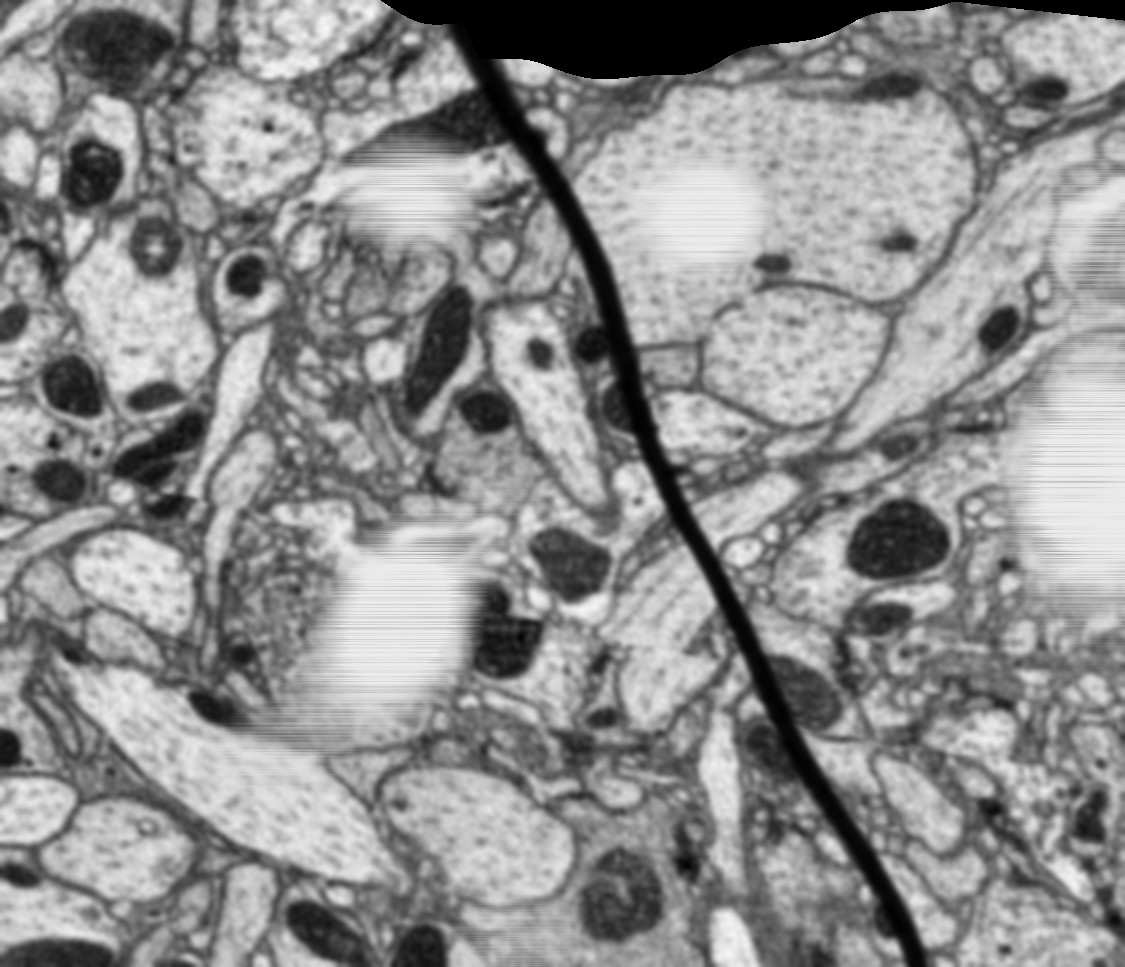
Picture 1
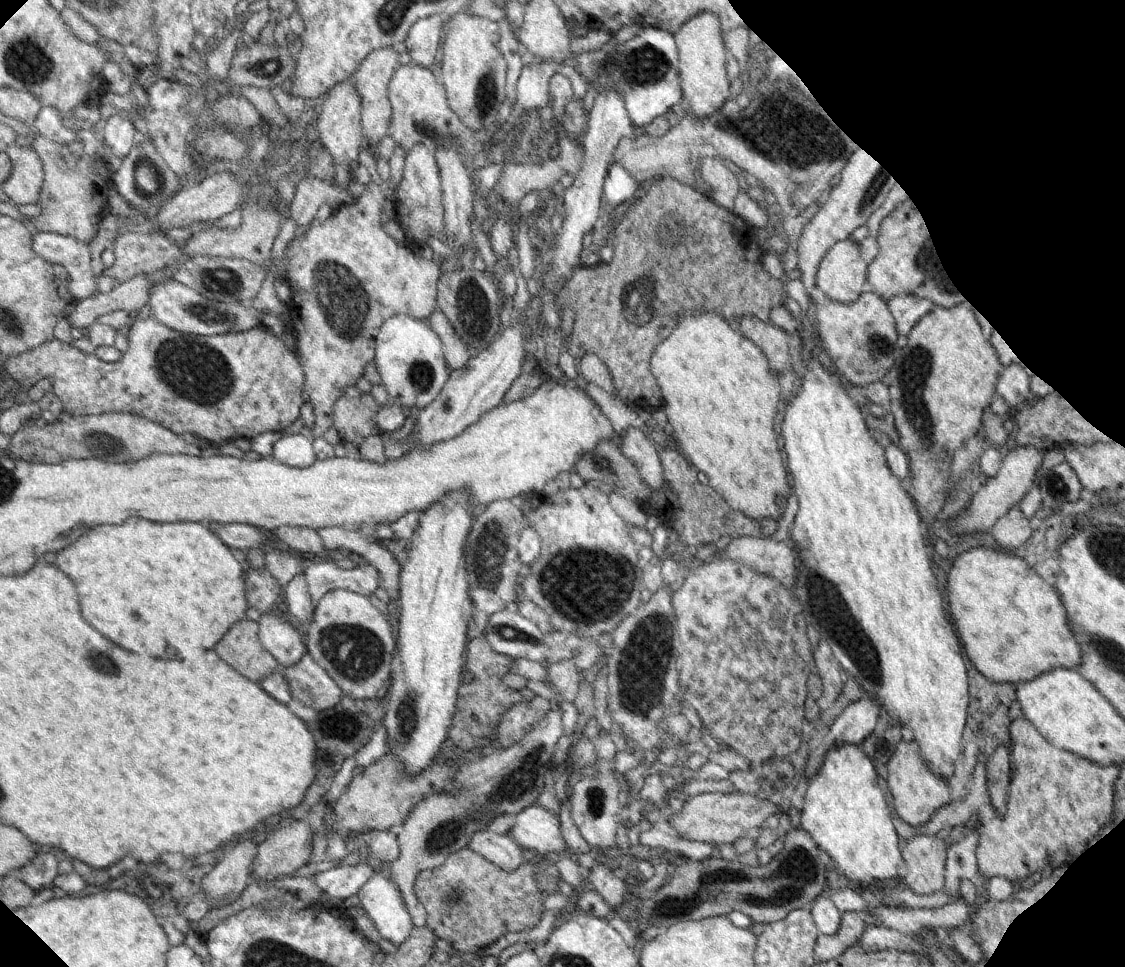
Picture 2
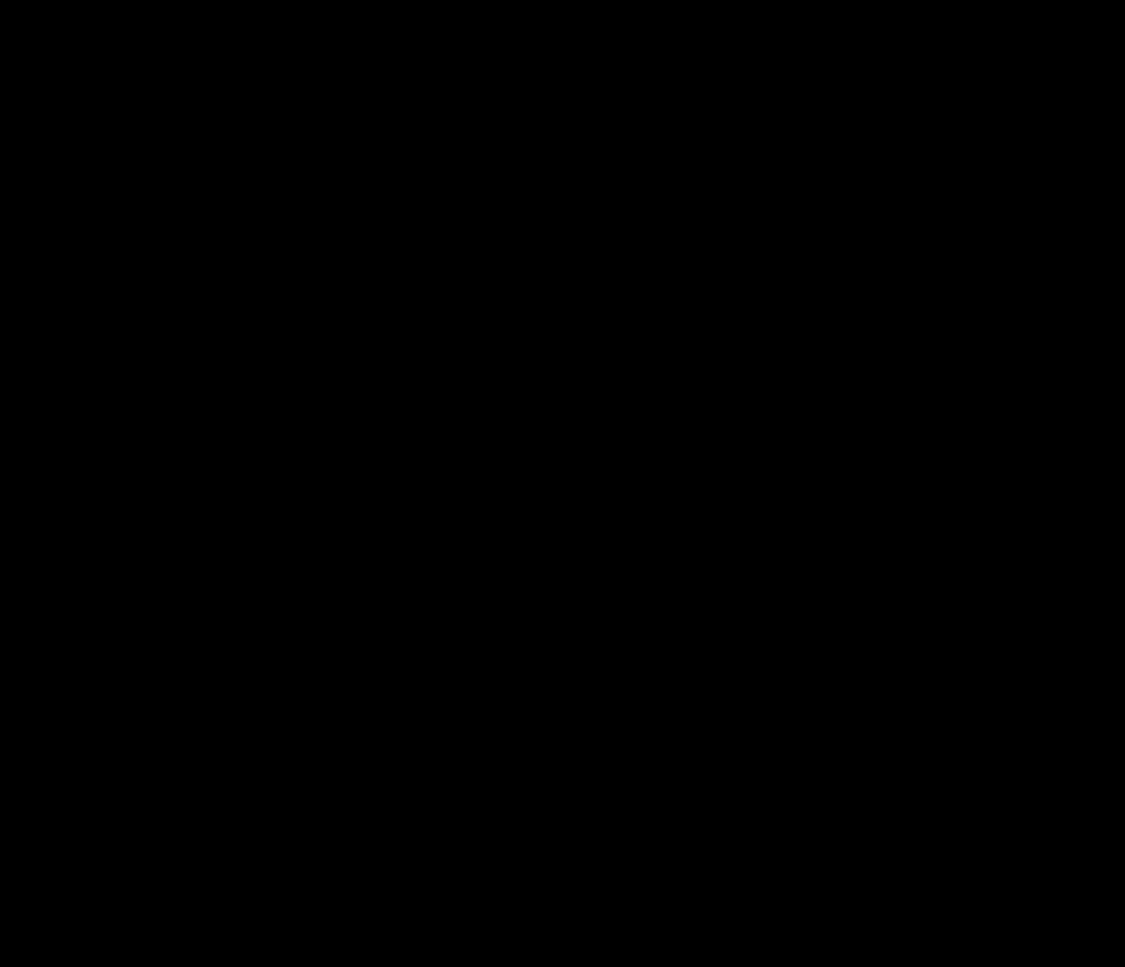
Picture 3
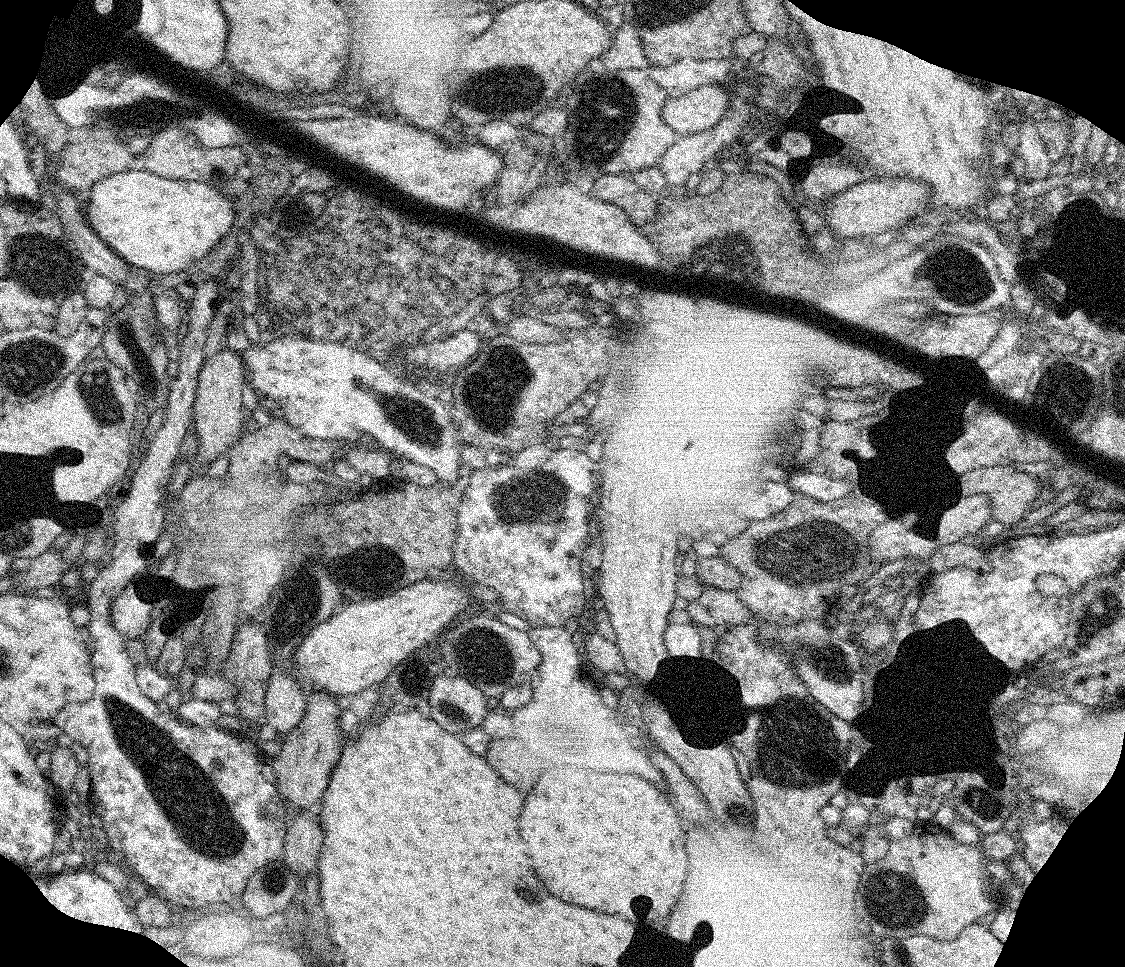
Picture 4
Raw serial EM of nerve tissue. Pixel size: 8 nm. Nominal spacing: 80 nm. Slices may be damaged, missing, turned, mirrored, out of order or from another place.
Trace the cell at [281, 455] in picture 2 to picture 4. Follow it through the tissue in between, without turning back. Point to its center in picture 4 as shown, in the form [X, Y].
[682, 641]

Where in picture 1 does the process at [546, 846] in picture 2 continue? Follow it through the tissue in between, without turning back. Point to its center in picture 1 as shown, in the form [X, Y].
[386, 358]

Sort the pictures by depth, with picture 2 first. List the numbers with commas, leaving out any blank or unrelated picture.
2, 1, 4

